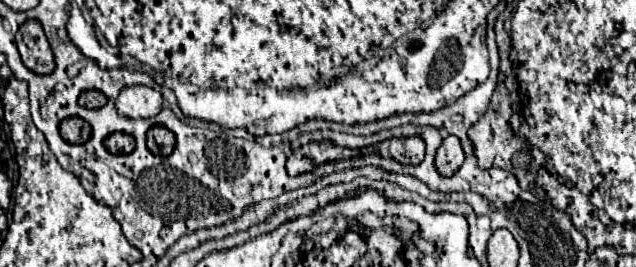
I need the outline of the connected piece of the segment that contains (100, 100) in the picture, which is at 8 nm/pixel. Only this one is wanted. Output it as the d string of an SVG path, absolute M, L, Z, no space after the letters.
M87 90L87 92L83 92L83 94L79 96L79 104L81 104L83 108L101 108L101 106L107 104L107 98L105 98L105 94L99 92L99 90Z

